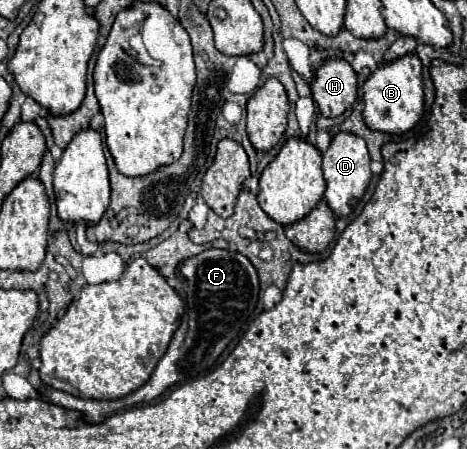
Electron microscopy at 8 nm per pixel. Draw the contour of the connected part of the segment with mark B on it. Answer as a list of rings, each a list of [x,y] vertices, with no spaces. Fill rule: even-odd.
[[[406,54],[402,58],[380,64],[370,78],[364,82],[364,120],[372,130],[382,130],[388,134],[408,132],[422,116],[424,92],[422,92],[422,62],[416,54]]]

